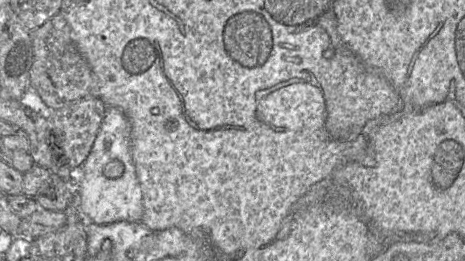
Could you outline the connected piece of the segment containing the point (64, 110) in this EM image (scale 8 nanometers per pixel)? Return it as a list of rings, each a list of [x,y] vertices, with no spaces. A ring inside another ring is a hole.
[[[86,97],[55,109],[47,118],[52,138],[53,159],[58,164],[66,164],[71,169],[81,166],[88,157],[100,125],[106,106],[98,97]],[[59,154],[59,156],[57,155]]]

